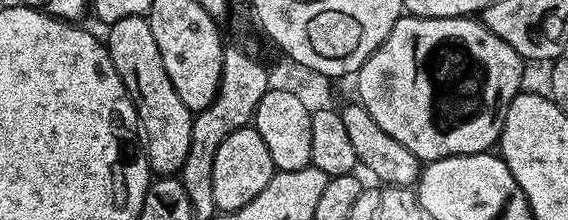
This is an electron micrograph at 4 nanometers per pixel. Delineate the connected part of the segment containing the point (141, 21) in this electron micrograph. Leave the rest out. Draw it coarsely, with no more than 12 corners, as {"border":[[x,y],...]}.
{"border":[[148,16],[112,22],[107,48],[137,109],[149,167],[180,174],[194,114]]}

